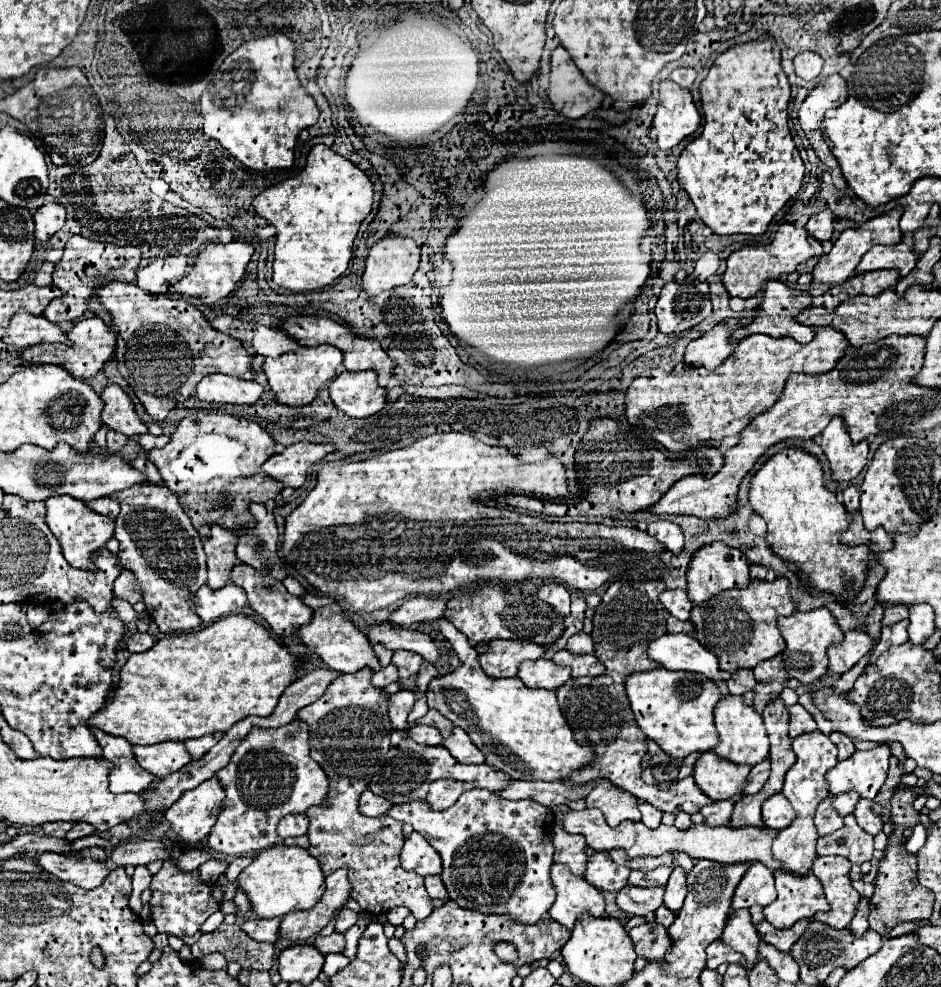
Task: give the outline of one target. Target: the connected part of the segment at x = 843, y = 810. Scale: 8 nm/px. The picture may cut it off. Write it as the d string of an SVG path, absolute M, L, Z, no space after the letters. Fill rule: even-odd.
M858 792L838 794L838 796L834 798L834 808L838 810L838 814L840 814L840 816L848 816L848 814L852 814L852 812L854 812L854 808L856 808L858 800L860 800L860 794L858 794Z

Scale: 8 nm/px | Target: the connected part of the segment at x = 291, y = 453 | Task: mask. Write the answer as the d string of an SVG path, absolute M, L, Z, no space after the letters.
M298 442L288 446L284 452L274 454L262 470L272 476L274 480L282 482L284 486L300 488L306 480L306 472L314 462L320 462L326 454L336 452L334 444L312 444L312 442Z

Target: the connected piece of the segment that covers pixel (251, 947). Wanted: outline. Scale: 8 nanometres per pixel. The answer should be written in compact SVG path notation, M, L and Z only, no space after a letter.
M222 924L210 934L202 934L192 946L192 956L202 958L212 952L222 952L226 960L238 962L242 968L270 970L274 960L274 946L270 942L256 942L238 924Z

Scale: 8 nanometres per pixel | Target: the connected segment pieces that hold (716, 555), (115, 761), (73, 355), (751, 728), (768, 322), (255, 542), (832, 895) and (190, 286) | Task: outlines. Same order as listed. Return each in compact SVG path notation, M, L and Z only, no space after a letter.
M710 542L694 552L688 568L688 596L692 604L702 604L710 600L716 592L728 588L744 588L750 584L750 564L744 552L730 548L726 542Z
M92 730L96 742L102 748L102 758L112 762L114 770L110 776L110 792L122 794L122 792L144 792L148 784L152 784L154 776L140 768L140 764L134 758L132 744L124 738L116 738L110 734L104 734L100 730Z
M86 318L76 322L76 326L68 332L70 344L36 344L32 348L26 348L22 352L22 358L32 364L58 364L64 366L74 378L92 378L96 376L104 364L112 358L114 344L116 344L116 332L104 324L100 318Z
M732 694L724 696L714 708L714 722L720 736L720 744L716 744L714 752L720 758L726 758L734 764L748 764L748 766L754 766L768 758L770 746L768 746L768 736L766 736L762 716L752 706L748 706L742 696L732 696Z
M772 280L766 284L764 288L764 294L762 294L762 302L758 304L758 316L752 320L752 324L736 330L732 334L732 340L742 340L750 334L768 334L772 338L784 338L784 336L790 336L794 338L796 342L800 344L808 344L812 338L814 338L814 332L810 326L802 326L798 324L794 318L804 310L812 306L812 296L808 292L802 292L802 290L792 290L788 288L784 282L778 282L778 280Z
M250 504L250 514L256 518L256 528L238 532L238 546L236 546L238 560L250 564L256 570L280 564L278 530L274 514L266 512L264 504Z
M818 856L812 864L814 876L820 880L826 900L832 906L830 912L820 912L816 918L836 930L842 930L850 924L858 910L860 894L852 888L848 860L840 856Z
M240 240L228 242L228 244L210 242L200 252L198 264L192 266L188 276L184 276L180 282L174 284L174 290L176 290L176 294L186 296L186 298L190 298L190 296L200 298L202 304L216 304L220 298L226 298L234 290L236 282L244 276L246 264L250 262L252 254L254 254L254 246L248 242L240 242Z

